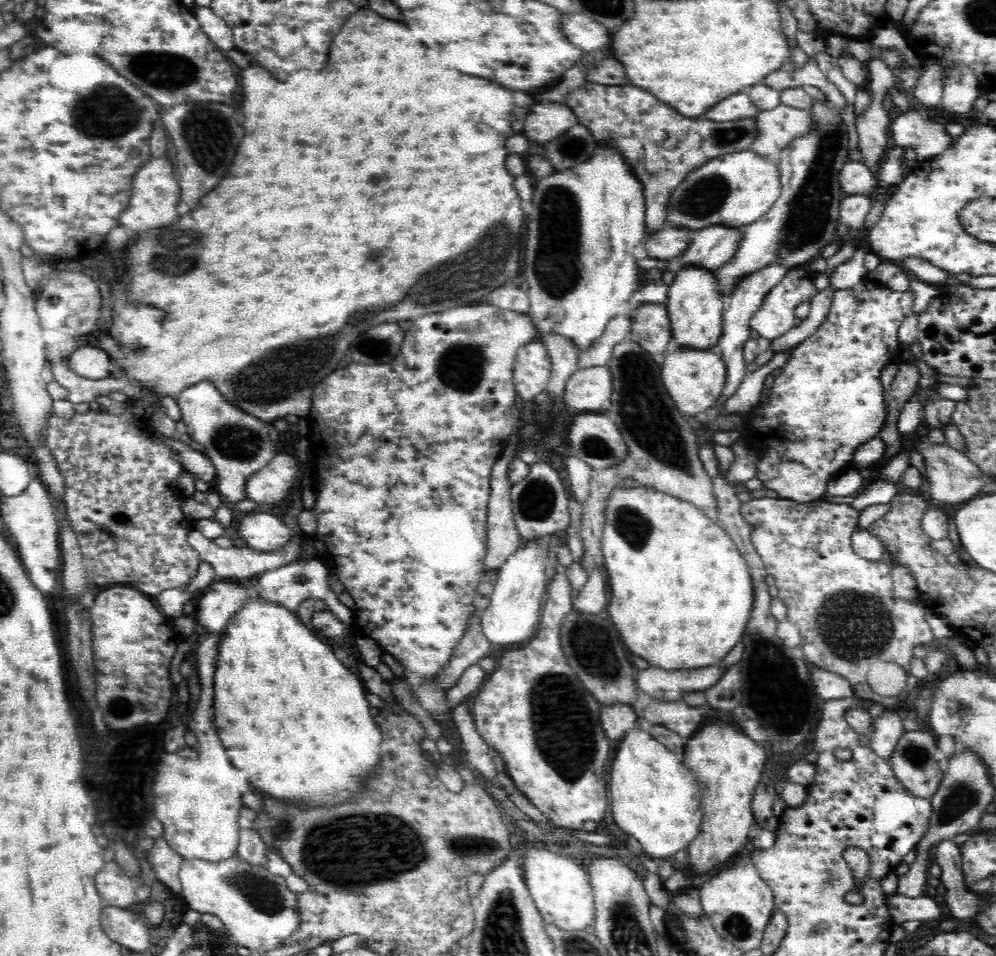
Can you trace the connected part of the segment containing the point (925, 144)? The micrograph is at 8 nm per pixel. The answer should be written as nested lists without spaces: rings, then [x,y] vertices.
[[[918,112],[897,116],[890,124],[888,133],[892,146],[911,148],[919,160],[940,154],[956,142],[944,125]]]

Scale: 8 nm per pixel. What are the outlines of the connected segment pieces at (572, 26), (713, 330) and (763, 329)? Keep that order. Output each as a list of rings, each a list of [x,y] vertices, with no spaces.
[[[578,12],[563,15],[564,33],[574,46],[578,46],[586,53],[606,50],[609,43],[608,28],[590,17]]]
[[[681,266],[669,286],[666,307],[671,325],[671,336],[680,349],[709,350],[716,346],[723,332],[722,313],[726,298],[716,289],[715,271]]]
[[[801,266],[794,269],[786,270],[786,274],[782,280],[778,281],[778,284],[774,285],[774,288],[767,292],[760,304],[760,308],[752,314],[752,320],[750,320],[750,328],[753,335],[763,336],[770,340],[782,336],[785,332],[788,332],[795,326],[796,313],[794,307],[801,302],[811,300],[818,294],[818,291],[814,288],[814,278],[816,274],[812,271],[806,271]]]

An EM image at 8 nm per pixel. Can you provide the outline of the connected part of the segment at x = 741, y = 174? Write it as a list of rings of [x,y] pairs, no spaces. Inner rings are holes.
[[[750,149],[742,152],[725,154],[716,157],[702,166],[696,167],[688,173],[688,176],[672,191],[667,202],[666,222],[668,227],[692,230],[704,229],[706,226],[725,225],[733,229],[740,229],[752,222],[762,219],[772,208],[772,205],[780,198],[781,184],[779,181],[779,162],[775,157],[758,156]]]

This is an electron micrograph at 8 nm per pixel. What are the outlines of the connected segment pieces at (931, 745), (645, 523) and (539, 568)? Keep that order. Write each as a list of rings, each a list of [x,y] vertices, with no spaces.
[[[905,731],[888,758],[897,780],[908,792],[930,800],[940,786],[943,772],[934,759],[937,748],[933,732]]]
[[[618,486],[611,495],[606,508],[606,522],[602,530],[602,555],[604,570],[608,575],[608,599],[606,610],[609,619],[614,622],[616,630],[620,632],[624,644],[634,652],[636,656],[650,662],[650,666],[666,668],[666,670],[688,670],[688,668],[704,668],[720,662],[730,648],[740,643],[743,638],[744,626],[747,626],[748,618],[751,618],[752,606],[755,602],[755,590],[753,580],[748,571],[747,563],[743,555],[725,529],[713,519],[704,516],[693,504],[682,501],[667,493],[658,492],[650,487],[640,486],[638,488],[624,489]]]
[[[548,537],[542,540],[525,540],[522,549],[516,550],[516,554],[508,558],[508,561],[497,572],[496,581],[493,582],[494,589],[489,595],[490,602],[481,616],[481,629],[484,636],[492,642],[492,644],[502,644],[502,646],[518,646],[528,642],[534,637],[537,626],[540,622],[540,604],[542,604],[542,596],[546,592],[548,584],[548,576],[546,575],[546,567],[548,567]]]

